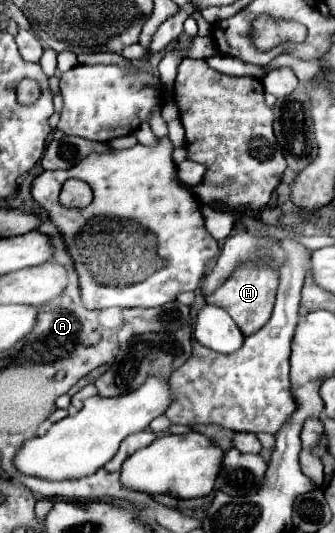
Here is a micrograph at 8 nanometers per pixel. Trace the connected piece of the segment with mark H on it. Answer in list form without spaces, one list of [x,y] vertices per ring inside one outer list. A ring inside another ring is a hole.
[[[244,264],[244,266],[238,266],[236,272],[212,296],[206,298],[206,302],[224,308],[232,316],[232,320],[238,324],[242,334],[250,336],[270,320],[274,300],[276,300],[276,290],[278,290],[276,270],[264,264]]]

